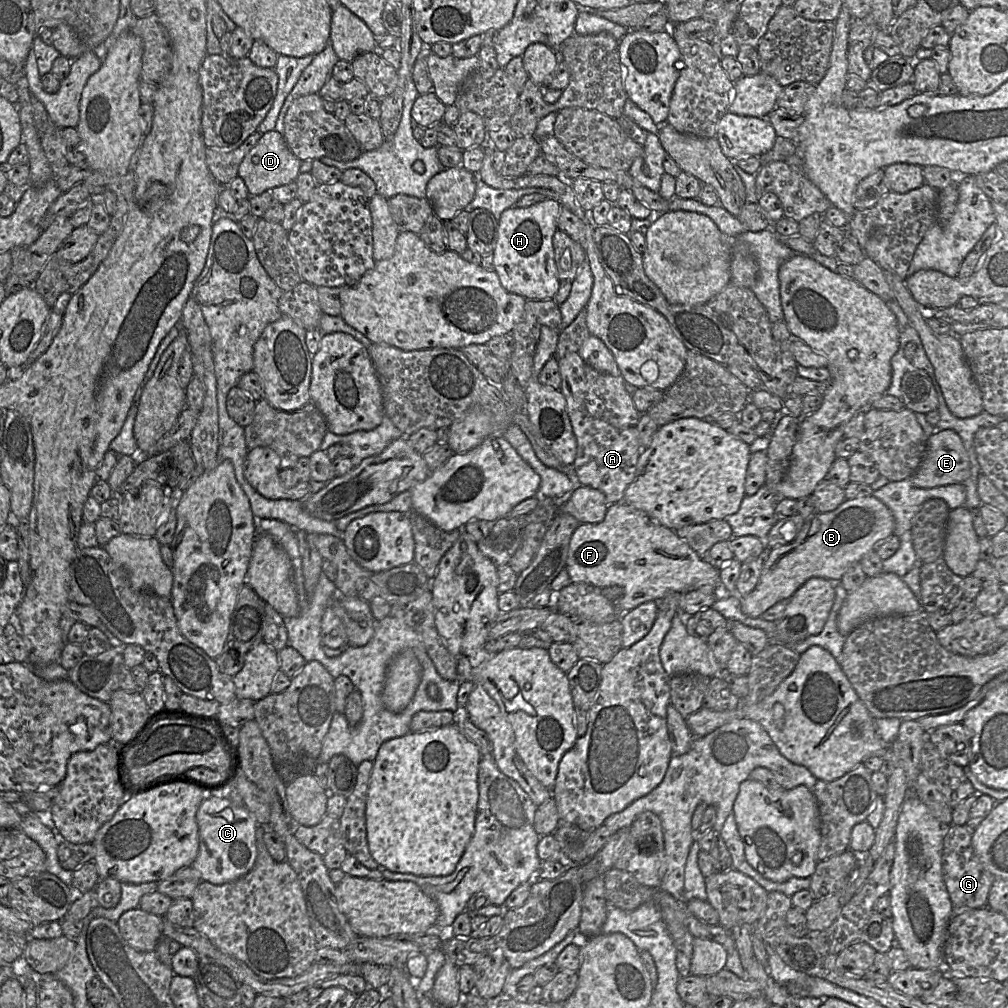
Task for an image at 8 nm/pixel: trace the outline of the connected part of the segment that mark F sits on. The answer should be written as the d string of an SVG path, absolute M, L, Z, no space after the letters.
M619 502L609 504L603 521L580 523L571 536L565 569L572 583L584 582L597 587L619 586L623 595L616 601L621 617L648 601L660 601L671 592L685 593L701 587L719 587L719 569L705 562L675 531L649 518L644 512Z

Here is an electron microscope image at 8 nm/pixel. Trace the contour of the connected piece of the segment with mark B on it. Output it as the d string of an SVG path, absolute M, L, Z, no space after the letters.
M873 496L846 499L833 511L814 513L805 519L794 541L768 549L756 588L740 598L742 612L758 618L779 601L791 598L812 577L839 582L854 563L894 535L894 527L895 520L889 508Z

